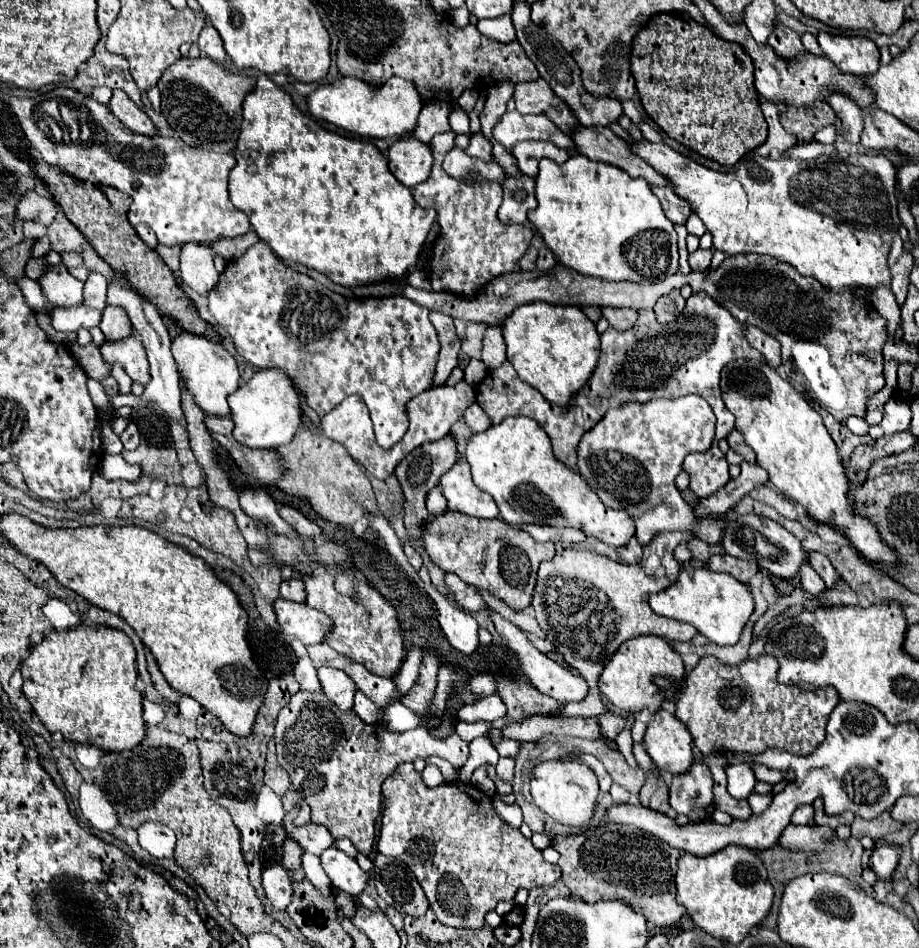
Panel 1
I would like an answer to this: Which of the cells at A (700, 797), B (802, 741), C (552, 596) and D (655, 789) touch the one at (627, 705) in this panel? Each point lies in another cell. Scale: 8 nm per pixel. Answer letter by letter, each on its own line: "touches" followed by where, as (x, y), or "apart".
A: apart
B: touches (682, 688)
C: touches (617, 651)
D: apart

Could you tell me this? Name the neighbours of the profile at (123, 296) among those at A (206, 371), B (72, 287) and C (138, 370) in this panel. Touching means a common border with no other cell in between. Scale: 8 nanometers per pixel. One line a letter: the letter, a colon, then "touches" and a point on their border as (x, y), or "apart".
A: touches (175, 363)
B: apart
C: touches (146, 356)

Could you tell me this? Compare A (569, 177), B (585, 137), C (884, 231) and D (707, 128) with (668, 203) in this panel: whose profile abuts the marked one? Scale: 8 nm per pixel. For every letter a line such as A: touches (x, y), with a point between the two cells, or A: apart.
A: touches (661, 206)
B: touches (662, 185)
C: touches (682, 199)
D: apart

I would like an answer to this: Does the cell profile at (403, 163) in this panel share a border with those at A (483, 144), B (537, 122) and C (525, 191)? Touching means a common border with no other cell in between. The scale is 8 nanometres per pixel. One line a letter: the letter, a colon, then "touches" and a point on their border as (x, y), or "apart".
A: apart
B: apart
C: apart

